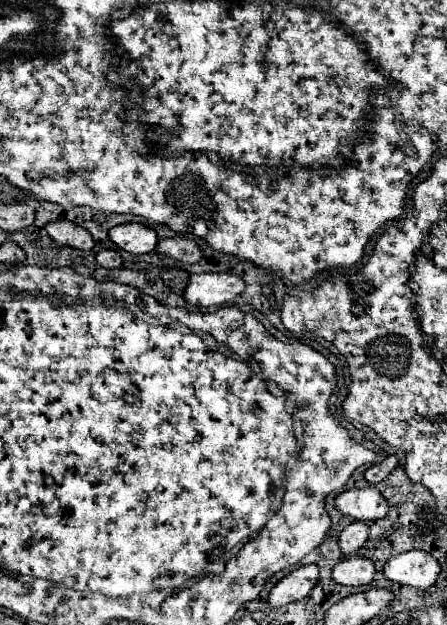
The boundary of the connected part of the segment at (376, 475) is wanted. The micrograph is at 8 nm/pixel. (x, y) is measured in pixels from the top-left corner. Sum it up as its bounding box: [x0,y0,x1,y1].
[364,455,398,483]

